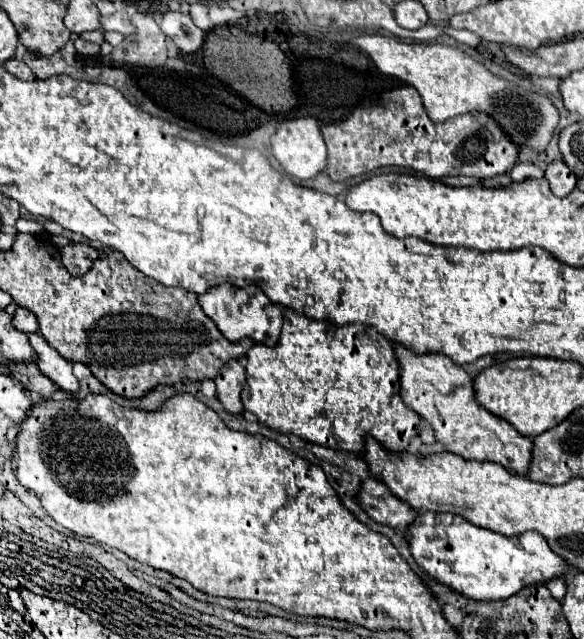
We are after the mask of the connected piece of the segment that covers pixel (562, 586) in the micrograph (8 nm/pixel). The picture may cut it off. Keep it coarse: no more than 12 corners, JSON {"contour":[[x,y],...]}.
{"contour":[[552,578],[546,588],[554,598],[562,600],[566,594],[566,580]]}

